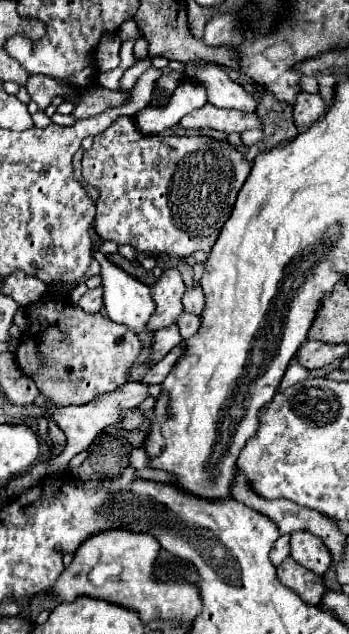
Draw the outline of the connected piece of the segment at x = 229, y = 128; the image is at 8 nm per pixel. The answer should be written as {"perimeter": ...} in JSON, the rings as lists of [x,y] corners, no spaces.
{"perimeter":[[[206,103],[200,111],[194,111],[180,119],[182,129],[216,129],[224,133],[244,133],[248,129],[262,129],[256,113],[242,113],[236,109],[220,109]]]}

